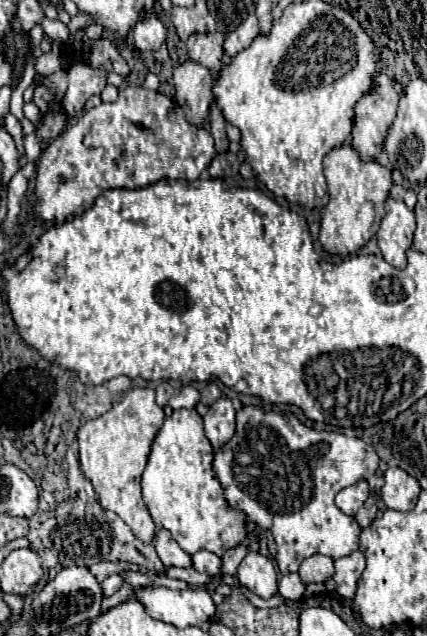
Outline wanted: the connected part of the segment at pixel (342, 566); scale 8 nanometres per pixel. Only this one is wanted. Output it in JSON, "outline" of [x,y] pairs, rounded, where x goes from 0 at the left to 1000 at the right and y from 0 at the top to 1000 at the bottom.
{"outline":[[[829,866],[810,876],[796,876],[782,882],[787,901],[782,901],[782,914],[787,914],[787,932],[824,942],[829,929],[834,929],[838,910],[852,898],[852,873],[843,866]]]}

